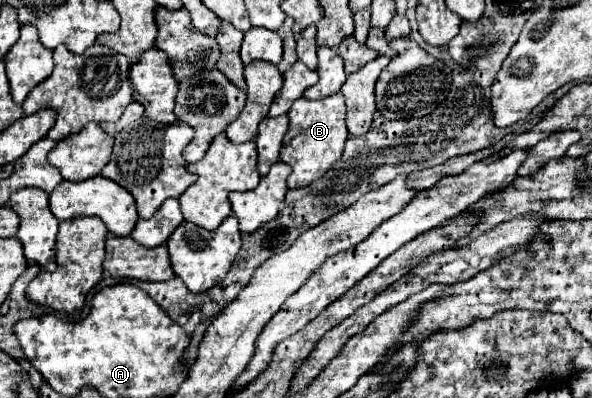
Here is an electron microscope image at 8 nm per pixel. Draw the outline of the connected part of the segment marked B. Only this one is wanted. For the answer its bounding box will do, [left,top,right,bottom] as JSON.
[280,93,348,189]

